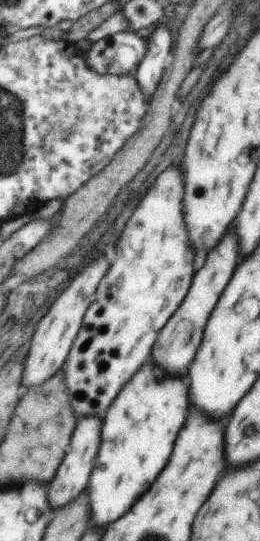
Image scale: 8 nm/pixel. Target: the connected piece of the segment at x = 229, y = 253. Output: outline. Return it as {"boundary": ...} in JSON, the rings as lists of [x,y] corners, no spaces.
{"boundary":[[[228,233],[228,235],[224,235],[224,239],[220,239],[218,247],[206,255],[202,269],[196,273],[196,287],[192,287],[192,295],[188,295],[188,303],[184,303],[184,307],[182,305],[179,307],[178,312],[163,327],[162,333],[155,343],[152,362],[162,373],[166,373],[166,371],[168,371],[168,375],[186,375],[188,373],[188,367],[200,345],[204,325],[206,325],[212,309],[216,307],[220,293],[228,285],[236,265],[238,265],[238,237],[236,237],[236,233]]]}

